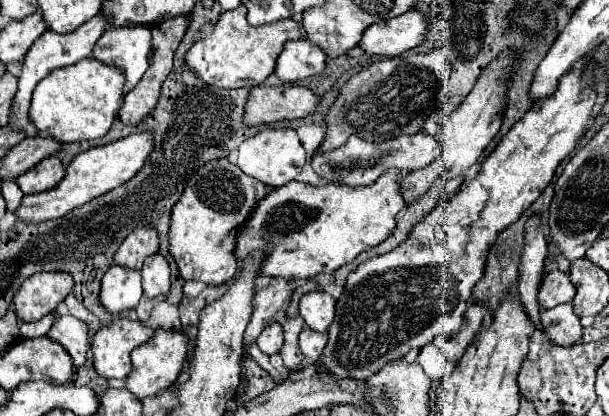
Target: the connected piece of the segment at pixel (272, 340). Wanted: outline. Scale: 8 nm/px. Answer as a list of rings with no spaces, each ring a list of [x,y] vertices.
[[[271,324],[271,326],[267,326],[267,328],[261,332],[261,336],[259,336],[259,340],[257,340],[257,346],[259,346],[259,350],[265,352],[267,356],[277,354],[277,352],[281,350],[281,346],[283,346],[283,326],[281,326],[281,324]]]

